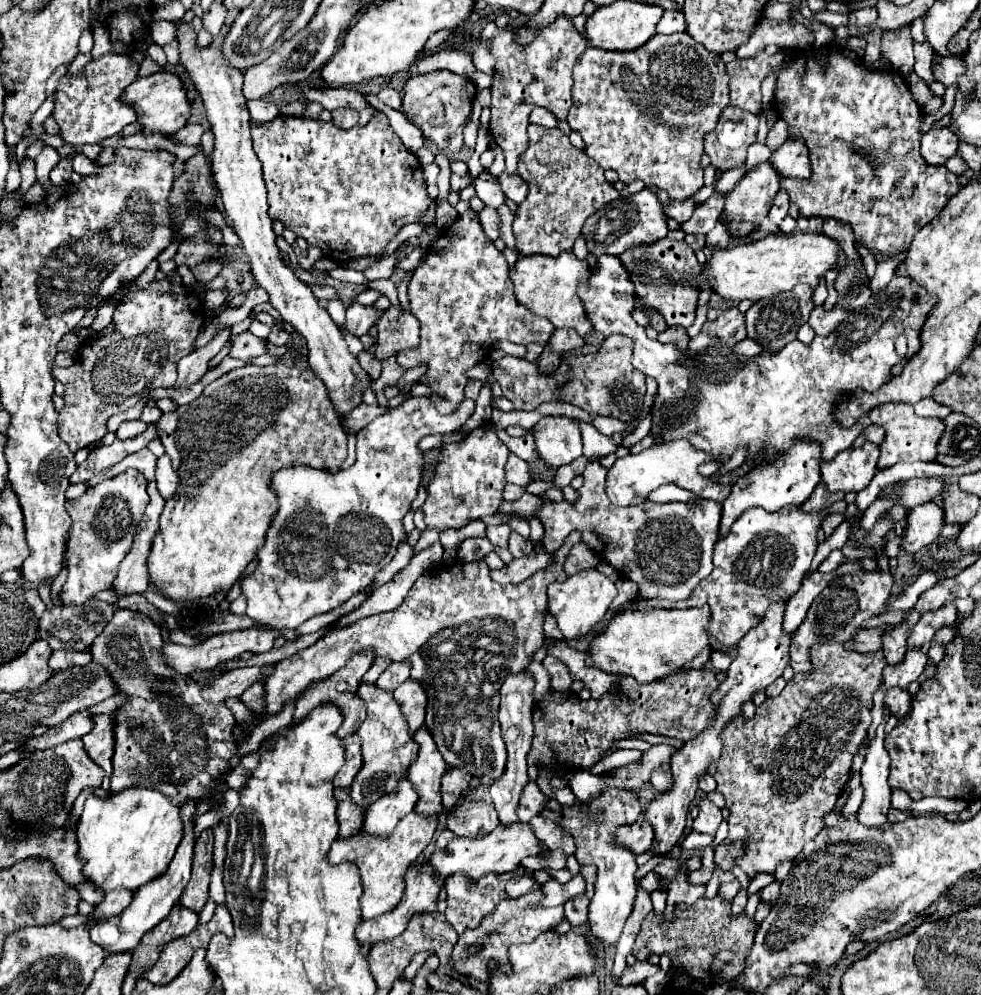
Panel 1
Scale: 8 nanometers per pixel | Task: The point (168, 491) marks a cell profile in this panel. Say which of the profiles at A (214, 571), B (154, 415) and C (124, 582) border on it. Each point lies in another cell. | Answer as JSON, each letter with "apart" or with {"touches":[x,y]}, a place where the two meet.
{"A":{"touches":[175,473]},"B":"apart","C":{"touches":[158,491]}}

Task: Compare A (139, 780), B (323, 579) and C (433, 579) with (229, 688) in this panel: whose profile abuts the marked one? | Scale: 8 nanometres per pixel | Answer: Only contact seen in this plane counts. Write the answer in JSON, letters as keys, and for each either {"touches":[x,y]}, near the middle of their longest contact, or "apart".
{"A":{"touches":[209,700]},"B":"apart","C":{"touches":[270,675]}}

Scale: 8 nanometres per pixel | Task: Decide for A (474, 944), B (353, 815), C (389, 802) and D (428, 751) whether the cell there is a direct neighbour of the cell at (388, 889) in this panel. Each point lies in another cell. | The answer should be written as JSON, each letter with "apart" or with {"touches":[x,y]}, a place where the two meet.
{"A":"apart","B":{"touches":[348,836]},"C":{"touches":[389,834]},"D":{"touches":[424,815]}}

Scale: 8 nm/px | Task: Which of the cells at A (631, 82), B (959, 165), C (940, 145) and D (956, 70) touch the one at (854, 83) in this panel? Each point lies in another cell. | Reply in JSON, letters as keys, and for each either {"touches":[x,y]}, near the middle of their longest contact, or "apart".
{"A":{"touches":[727,84]},"B":{"touches":[950,170]},"C":{"touches":[923,156]},"D":"apart"}

